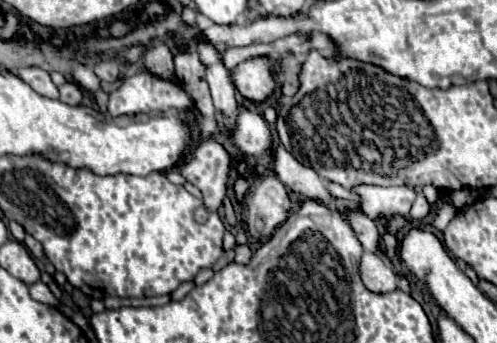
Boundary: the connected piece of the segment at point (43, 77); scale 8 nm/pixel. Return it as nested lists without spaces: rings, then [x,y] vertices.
[[[22,67],[18,71],[20,79],[26,81],[36,93],[44,95],[44,97],[50,97],[50,99],[58,99],[58,87],[52,83],[50,75],[44,71],[44,69],[38,69],[38,67]]]

